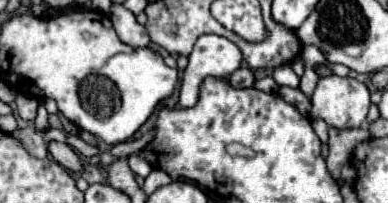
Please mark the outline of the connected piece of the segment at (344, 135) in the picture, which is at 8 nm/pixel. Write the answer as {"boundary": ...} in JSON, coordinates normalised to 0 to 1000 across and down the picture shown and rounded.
{"boundary":[[[851,626],[851,754],[845,754],[845,842],[856,852],[861,882],[876,872],[876,833],[881,813],[902,803],[907,754],[918,734],[918,714],[928,714],[933,695],[959,685],[959,655],[948,645],[948,626],[923,626],[923,635],[861,635]]]}

